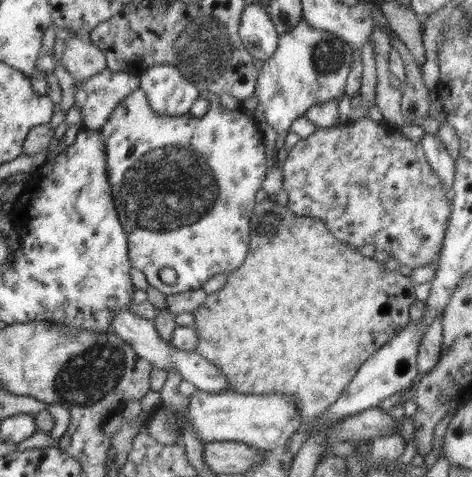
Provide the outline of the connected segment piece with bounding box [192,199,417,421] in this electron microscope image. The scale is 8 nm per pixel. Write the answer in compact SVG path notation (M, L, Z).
M265 199L255 203L253 213L250 217L250 242L249 249L242 266L227 274L228 282L218 292L208 294L205 301L193 313L198 342L196 351L202 358L209 360L216 365L228 379L229 390L242 394L281 394L291 398L302 418L305 421L312 420L315 416L322 414L336 402L336 399L343 393L346 385L354 378L356 371L362 363L381 347L390 342L395 334L412 323L408 309L416 301L414 294L415 284L400 271L390 270L377 262L374 257L364 256L359 249L352 245L340 242L328 230L328 227L316 217L301 217L292 212L287 205L277 201Z

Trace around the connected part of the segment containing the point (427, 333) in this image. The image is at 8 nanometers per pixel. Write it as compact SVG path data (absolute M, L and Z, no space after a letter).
M434 319L424 331L417 354L418 378L422 378L439 361L443 347L443 324Z

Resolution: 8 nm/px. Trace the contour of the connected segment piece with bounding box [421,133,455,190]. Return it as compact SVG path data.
M424 133L421 146L425 153L425 159L432 170L439 175L443 188L451 190L455 177L455 160L446 151L444 143L440 141L437 134Z

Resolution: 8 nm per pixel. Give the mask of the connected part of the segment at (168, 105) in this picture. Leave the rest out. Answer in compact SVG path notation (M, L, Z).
M166 64L150 66L141 74L140 88L147 96L151 109L159 115L176 116L189 112L190 106L201 96L200 90L196 89L175 67Z

